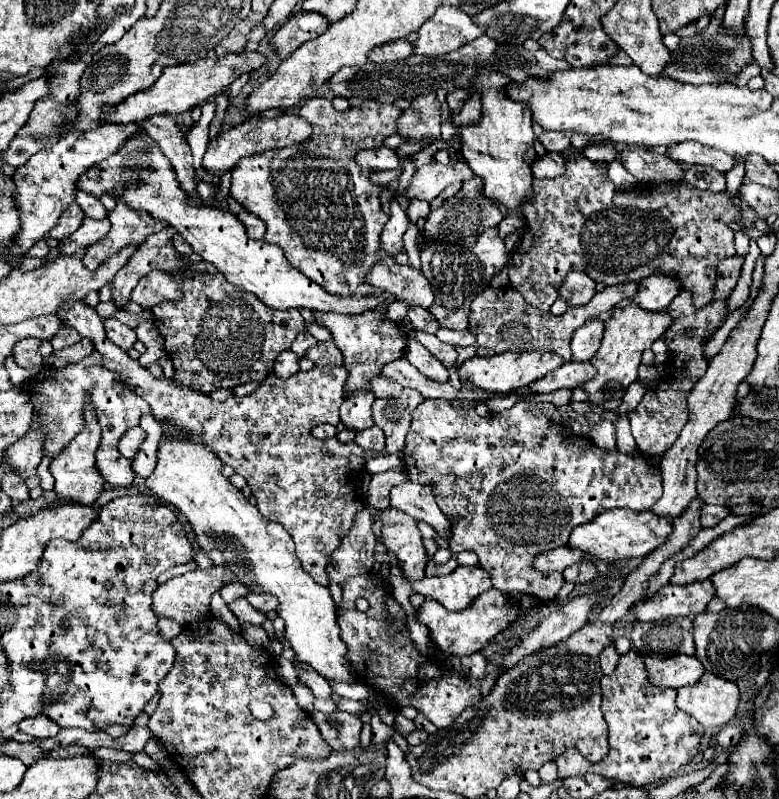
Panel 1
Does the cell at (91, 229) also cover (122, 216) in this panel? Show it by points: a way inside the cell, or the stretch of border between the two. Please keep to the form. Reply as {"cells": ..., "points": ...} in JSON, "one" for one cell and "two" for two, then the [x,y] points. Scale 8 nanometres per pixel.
{"cells":"two","points":[[84,251],[86,251],[88,246],[101,242],[102,238],[108,235],[111,228],[111,222],[108,217]]}

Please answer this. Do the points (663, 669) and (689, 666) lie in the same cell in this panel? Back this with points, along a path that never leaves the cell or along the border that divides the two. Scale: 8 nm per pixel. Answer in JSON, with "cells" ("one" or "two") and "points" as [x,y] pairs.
{"cells":"one","points":[[680,664]]}

